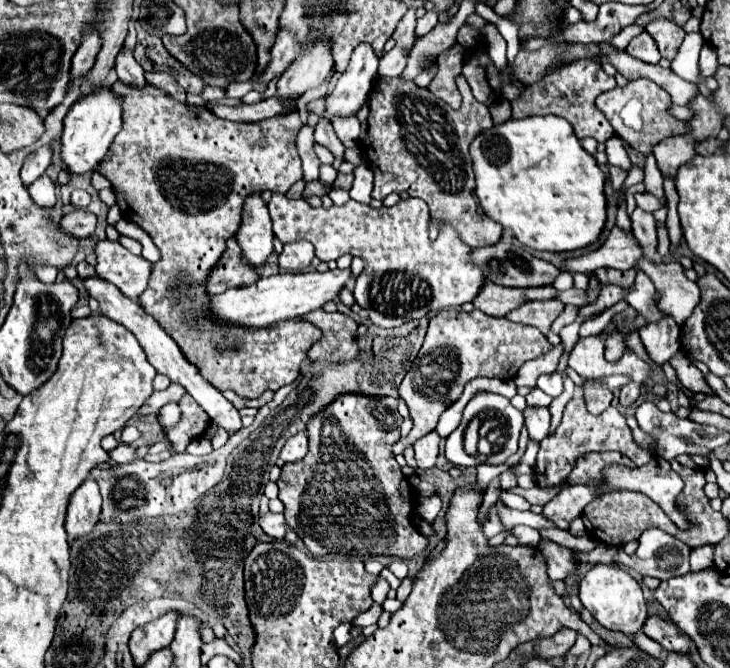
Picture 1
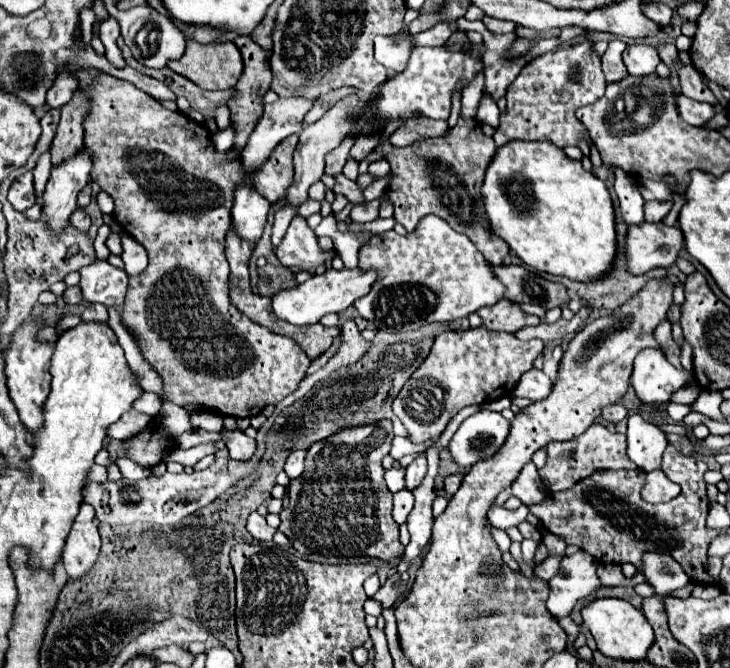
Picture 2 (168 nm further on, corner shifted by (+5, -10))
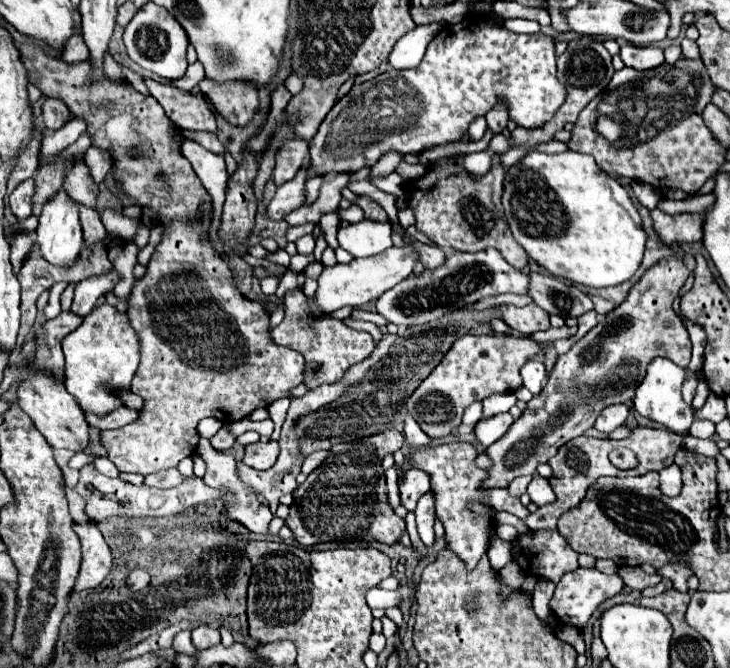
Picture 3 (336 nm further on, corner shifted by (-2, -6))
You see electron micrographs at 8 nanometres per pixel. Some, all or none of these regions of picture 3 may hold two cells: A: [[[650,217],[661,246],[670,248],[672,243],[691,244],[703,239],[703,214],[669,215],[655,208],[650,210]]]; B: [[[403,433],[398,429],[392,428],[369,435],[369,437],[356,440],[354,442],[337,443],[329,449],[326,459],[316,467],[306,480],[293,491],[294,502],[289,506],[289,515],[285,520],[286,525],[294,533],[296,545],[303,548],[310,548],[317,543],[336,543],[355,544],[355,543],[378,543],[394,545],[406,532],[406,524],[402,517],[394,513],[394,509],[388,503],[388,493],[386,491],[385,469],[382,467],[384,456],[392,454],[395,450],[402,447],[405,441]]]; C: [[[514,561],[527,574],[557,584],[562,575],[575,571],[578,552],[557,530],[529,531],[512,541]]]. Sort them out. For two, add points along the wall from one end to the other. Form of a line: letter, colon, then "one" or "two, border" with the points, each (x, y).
A: one
B: one
C: one

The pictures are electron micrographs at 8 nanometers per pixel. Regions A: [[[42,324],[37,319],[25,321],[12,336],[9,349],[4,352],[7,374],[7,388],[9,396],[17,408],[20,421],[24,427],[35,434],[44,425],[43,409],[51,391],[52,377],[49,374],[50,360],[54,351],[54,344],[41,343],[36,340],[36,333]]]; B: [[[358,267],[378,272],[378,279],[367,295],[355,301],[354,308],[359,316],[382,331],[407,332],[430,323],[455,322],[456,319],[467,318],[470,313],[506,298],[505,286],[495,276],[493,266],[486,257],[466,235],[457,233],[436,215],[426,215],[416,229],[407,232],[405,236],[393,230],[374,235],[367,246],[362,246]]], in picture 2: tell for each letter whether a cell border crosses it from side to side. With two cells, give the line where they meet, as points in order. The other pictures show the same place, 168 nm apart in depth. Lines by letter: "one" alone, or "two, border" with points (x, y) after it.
A: one
B: one

